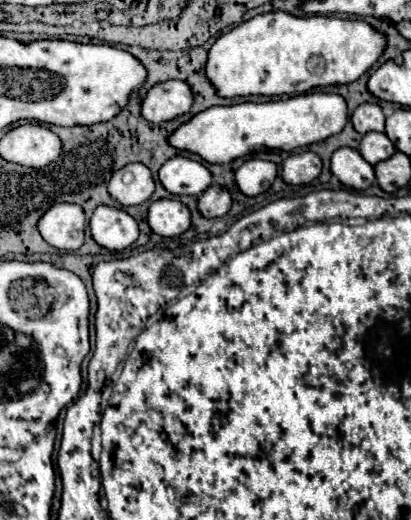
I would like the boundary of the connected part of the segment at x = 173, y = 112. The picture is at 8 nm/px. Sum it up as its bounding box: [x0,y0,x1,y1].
[140,81,192,123]

